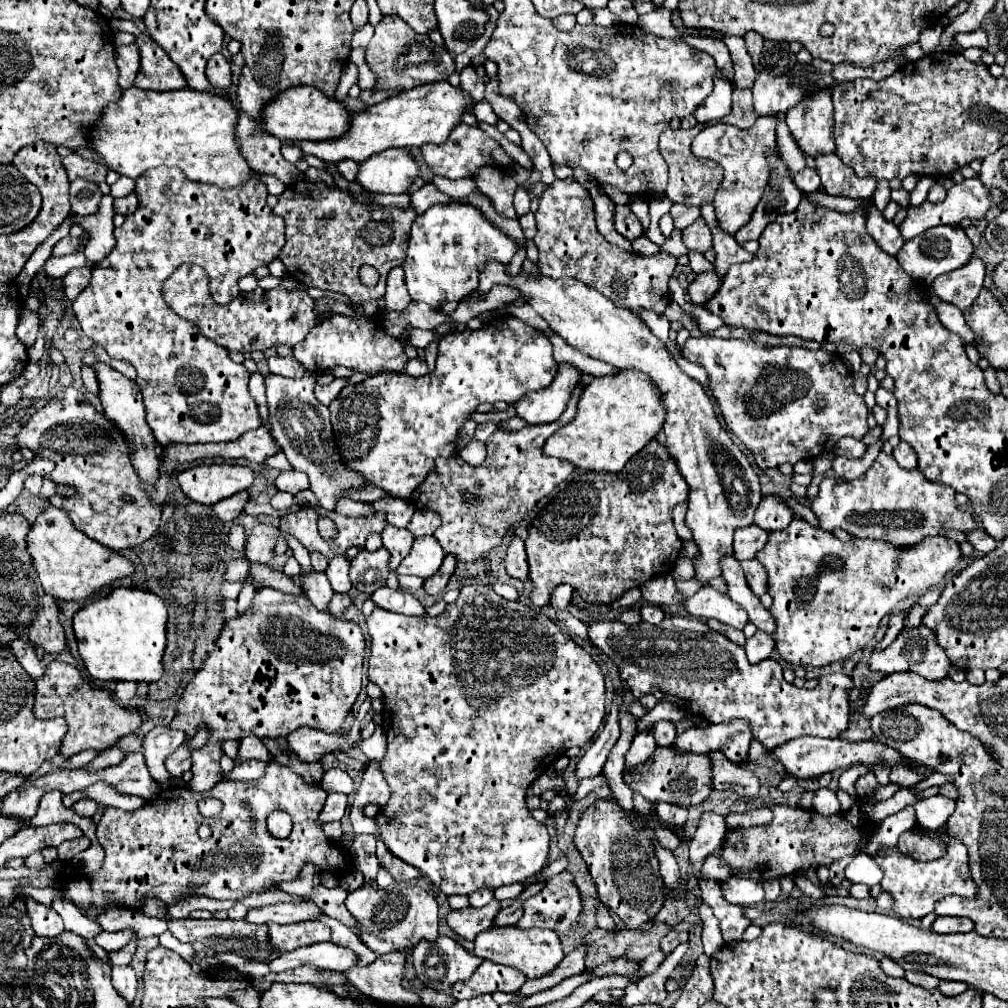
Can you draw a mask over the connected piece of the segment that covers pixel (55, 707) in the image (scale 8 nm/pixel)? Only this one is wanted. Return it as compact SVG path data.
M54 659L48 667L46 673L36 679L36 693L34 693L34 715L41 720L62 717L68 723L68 733L62 739L60 745L60 753L64 757L72 757L84 749L96 749L96 751L104 751L108 747L112 747L120 737L136 731L142 721L140 715L136 711L128 711L124 707L120 707L108 691L102 689L94 689L90 687L80 671L64 661Z

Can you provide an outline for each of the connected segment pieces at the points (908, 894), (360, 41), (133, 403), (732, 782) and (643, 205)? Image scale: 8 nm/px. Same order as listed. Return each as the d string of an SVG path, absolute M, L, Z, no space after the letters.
M940 829L936 833L940 833L944 843L946 843L946 855L942 859L926 863L926 865L896 865L896 863L880 865L884 871L884 879L880 885L884 887L884 891L894 895L896 903L894 903L892 911L902 915L902 917L920 919L920 917L932 913L934 903L946 895L962 895L962 897L974 897L976 895L976 885L974 885L970 871L968 871L966 847L960 841L950 839L944 829Z
M366 21L366 23L364 23L364 27L362 27L362 29L358 29L358 31L354 33L354 39L352 39L352 49L366 47L366 45L370 43L372 35L374 35L374 27L370 25L370 21Z
M96 361L94 363L94 371L100 383L100 401L102 401L102 409L104 415L110 417L128 437L128 441L132 441L138 449L132 455L132 461L136 465L136 471L140 473L140 479L144 481L144 485L152 485L152 481L156 481L156 451L154 451L154 435L148 429L146 423L146 413L144 413L144 403L142 403L142 393L138 389L138 385L134 381L130 381L128 377L124 377L122 373L118 373L116 369L112 369L106 363Z
M710 751L710 765L712 765L712 781L710 787L716 789L730 789L738 791L740 799L754 799L758 797L760 783L758 779L744 769L744 765L734 765L722 751Z
M632 195L632 203L630 203L630 207L632 207L632 211L636 213L636 217L640 219L640 223L642 223L642 229L646 231L646 229L648 229L648 225L650 225L648 203L646 203L642 197L636 197L636 195Z

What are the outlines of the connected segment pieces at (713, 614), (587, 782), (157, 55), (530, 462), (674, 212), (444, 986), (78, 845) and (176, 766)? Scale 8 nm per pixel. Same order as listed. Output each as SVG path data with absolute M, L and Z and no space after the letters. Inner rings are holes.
M704 585L698 593L694 593L686 603L684 609L692 617L700 619L718 619L724 625L744 629L748 623L748 613L740 605L736 605L728 595L716 591L712 585Z
M598 775L598 777L583 779L578 785L575 793L575 799L580 800L587 796L596 786L608 785L608 779Z
M110 19L112 27L120 31L130 31L136 35L136 43L140 45L140 55L142 55L142 67L136 77L136 87L138 89L154 89L154 91L174 91L174 89L184 89L186 77L178 69L178 65L168 57L168 53L156 45L150 37L146 37L132 19Z
M584 383L576 387L568 409L556 423L526 425L520 431L494 431L486 441L488 455L478 467L464 463L460 457L436 459L436 471L428 473L426 481L412 493L410 501L418 509L432 509L440 513L442 525L436 529L434 537L446 553L456 555L460 561L474 561L492 551L502 543L504 535L516 527L514 523L526 519L540 499L572 475L572 463L562 463L548 457L542 447L556 429L574 419L582 387ZM466 493L474 495L474 499L466 501Z
M674 203L672 209L670 209L670 215L672 215L672 219L674 219L674 227L682 231L682 229L686 229L688 225L692 225L692 223L700 217L700 207Z
M438 935L436 941L420 941L412 949L412 959L416 977L436 991L448 991L452 983L468 979L484 961L448 935Z
M78 837L78 839L72 839L72 841L66 841L58 847L58 857L60 859L70 859L74 855L78 855L80 851L88 849L90 847L90 839L88 837Z
M186 743L180 745L168 759L166 759L166 771L170 771L172 775L172 781L170 785L182 785L180 779L182 779L182 773L190 769L190 755L188 755L188 749L186 749Z

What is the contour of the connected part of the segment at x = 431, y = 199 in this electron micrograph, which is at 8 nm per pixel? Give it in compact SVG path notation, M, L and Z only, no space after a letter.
M426 183L424 187L420 187L418 191L414 191L410 195L410 205L416 209L418 215L436 203L450 203L450 197L442 191L438 191L432 183Z

